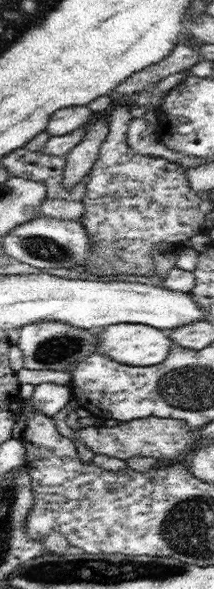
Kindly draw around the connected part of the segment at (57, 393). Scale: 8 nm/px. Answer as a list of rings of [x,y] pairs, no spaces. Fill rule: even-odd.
[[[40,383],[35,385],[35,391],[30,399],[23,400],[21,416],[29,417],[33,410],[52,417],[57,415],[67,403],[73,403],[70,386],[59,383]]]

